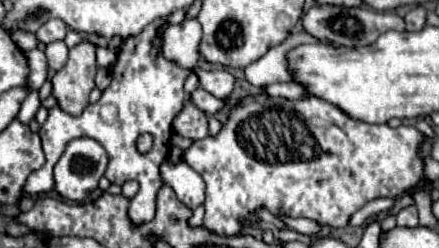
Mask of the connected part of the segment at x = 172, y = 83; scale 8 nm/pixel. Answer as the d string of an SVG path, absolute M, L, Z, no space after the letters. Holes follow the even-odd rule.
M164 19L154 21L148 25L138 37L128 37L124 47L118 53L116 63L112 65L112 83L110 87L102 93L98 103L88 105L82 115L74 117L60 107L52 107L46 119L46 125L40 127L40 139L42 139L42 149L46 155L46 163L34 171L26 185L24 191L28 195L40 195L40 193L50 193L54 189L54 177L52 177L52 167L60 159L64 147L76 139L76 137L90 137L98 141L106 151L108 151L108 169L106 177L110 183L126 183L126 181L138 181L140 191L136 193L134 199L130 201L130 221L134 227L140 227L142 223L148 223L156 215L156 195L160 187L164 187L162 177L160 177L160 165L166 161L168 147L170 147L170 137L172 137L172 119L178 115L182 109L182 101L186 99L184 93L184 79L190 73L188 69L178 67L172 61L166 61L162 55L158 55L158 61L152 59L150 47L152 39L156 37L158 25ZM140 133L152 133L154 135L154 147L150 153L140 155L136 151L136 137Z

